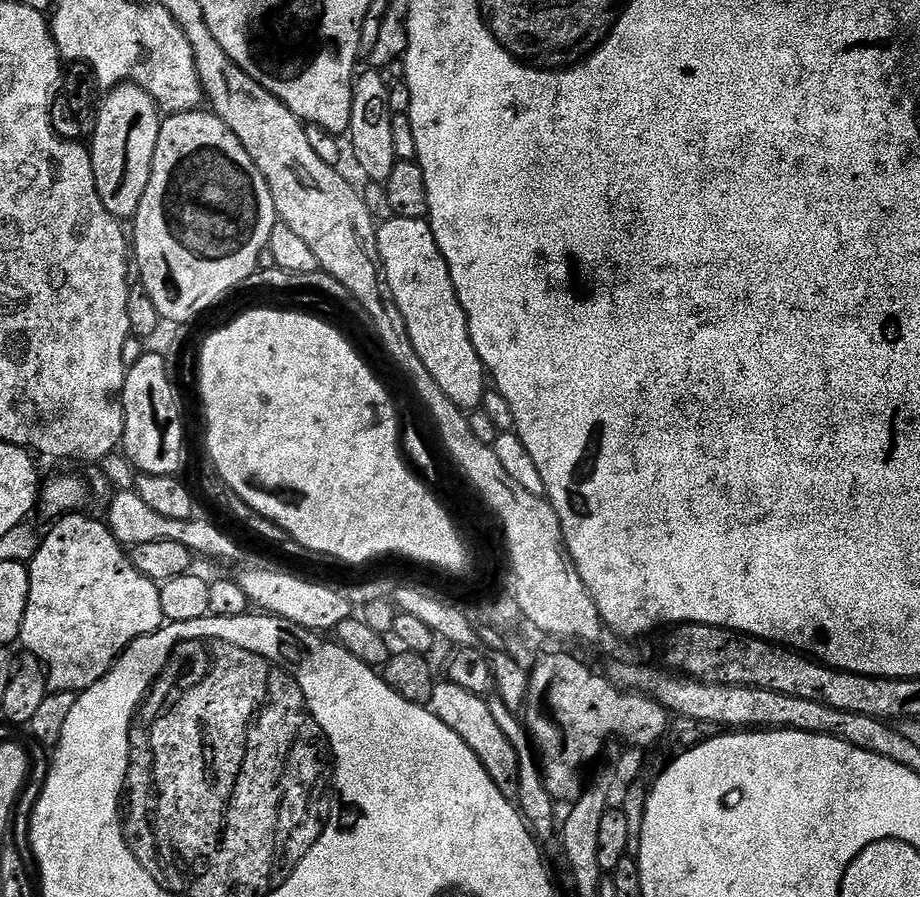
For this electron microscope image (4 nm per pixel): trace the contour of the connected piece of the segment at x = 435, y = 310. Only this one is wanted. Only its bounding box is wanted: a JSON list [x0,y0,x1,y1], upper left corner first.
[376,216,486,410]

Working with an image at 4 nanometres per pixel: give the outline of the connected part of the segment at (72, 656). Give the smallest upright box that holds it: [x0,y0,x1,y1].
[19,514,166,693]

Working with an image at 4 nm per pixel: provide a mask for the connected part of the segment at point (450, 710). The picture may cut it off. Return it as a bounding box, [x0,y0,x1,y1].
[430,682,519,801]

